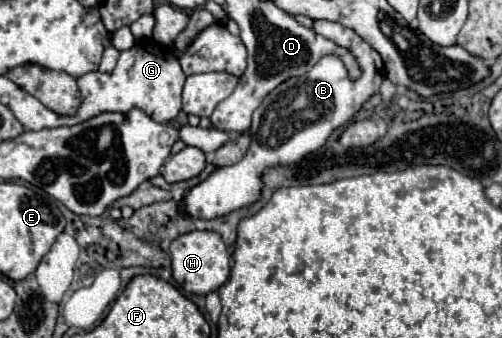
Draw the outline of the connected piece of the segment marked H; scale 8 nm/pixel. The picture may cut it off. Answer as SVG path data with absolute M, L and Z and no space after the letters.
M190 231L176 237L170 245L172 259L172 277L186 293L206 295L210 291L220 289L230 277L230 253L222 241L222 237L214 231Z

